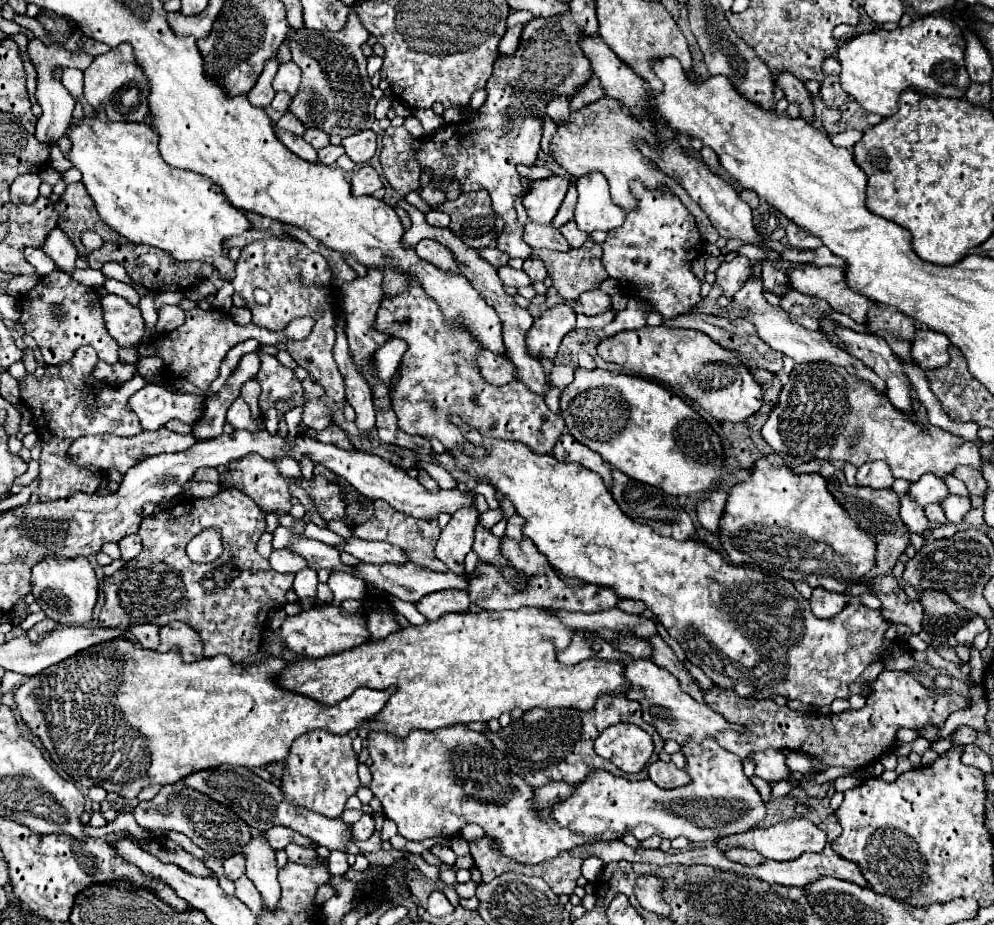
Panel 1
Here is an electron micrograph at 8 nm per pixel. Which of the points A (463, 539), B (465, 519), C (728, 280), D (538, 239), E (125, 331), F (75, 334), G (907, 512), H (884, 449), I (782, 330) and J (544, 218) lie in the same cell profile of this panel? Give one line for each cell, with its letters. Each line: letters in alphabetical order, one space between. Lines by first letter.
A B
C
D
E
F
G
H
I
J

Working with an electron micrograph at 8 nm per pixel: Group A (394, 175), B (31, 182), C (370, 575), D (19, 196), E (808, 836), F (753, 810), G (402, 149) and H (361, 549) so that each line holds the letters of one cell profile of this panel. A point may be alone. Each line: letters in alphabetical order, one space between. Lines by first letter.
A G
B D
C
E
F
H

